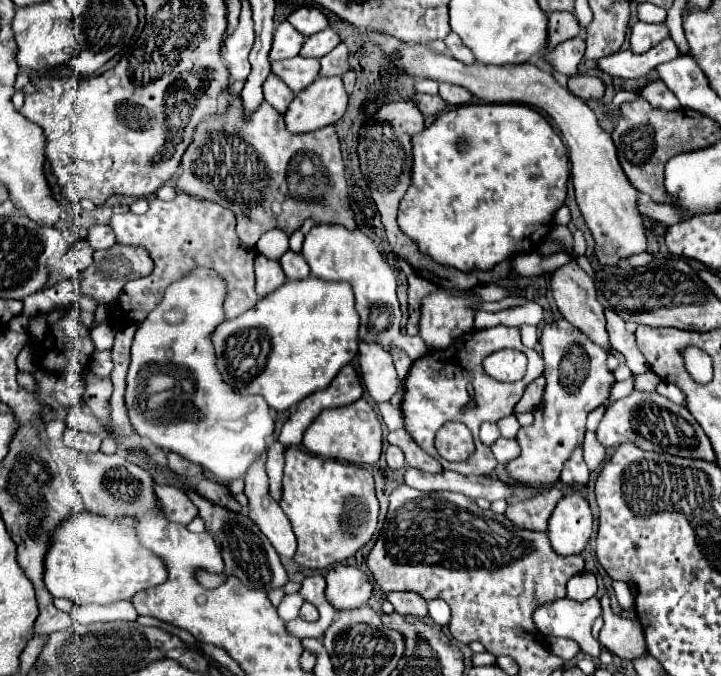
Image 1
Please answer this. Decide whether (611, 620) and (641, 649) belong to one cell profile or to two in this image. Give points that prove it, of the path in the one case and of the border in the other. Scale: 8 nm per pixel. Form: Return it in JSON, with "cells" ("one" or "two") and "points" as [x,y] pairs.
{"cells":"one","points":[[622,632]]}

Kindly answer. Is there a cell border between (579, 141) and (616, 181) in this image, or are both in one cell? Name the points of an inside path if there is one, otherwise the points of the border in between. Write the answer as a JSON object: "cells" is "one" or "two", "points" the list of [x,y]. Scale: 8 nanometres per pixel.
{"cells":"one","points":[[604,160]]}

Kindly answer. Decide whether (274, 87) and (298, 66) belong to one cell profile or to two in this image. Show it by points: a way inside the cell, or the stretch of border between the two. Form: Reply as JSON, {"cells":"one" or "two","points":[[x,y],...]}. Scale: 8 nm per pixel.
{"cells":"two","points":[[272,72],[275,73],[275,75],[278,75],[289,86],[289,89],[291,89],[291,91],[293,91],[293,93],[296,94]]}

